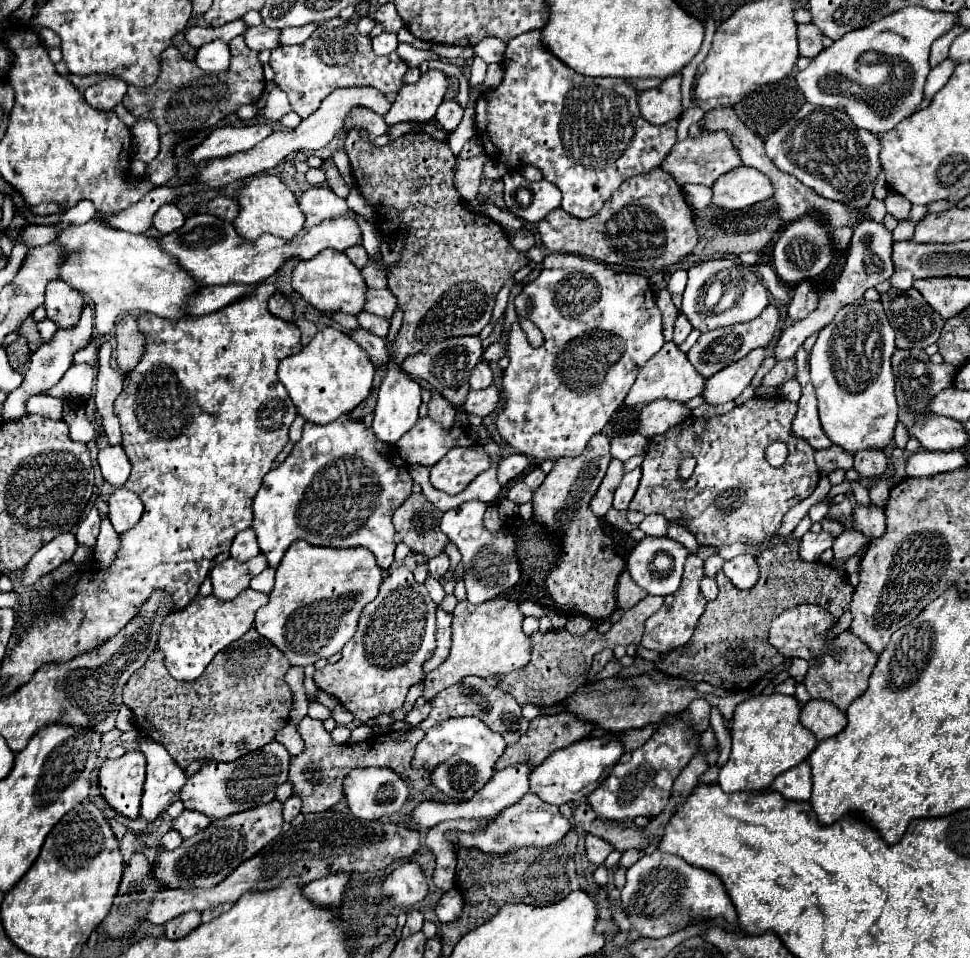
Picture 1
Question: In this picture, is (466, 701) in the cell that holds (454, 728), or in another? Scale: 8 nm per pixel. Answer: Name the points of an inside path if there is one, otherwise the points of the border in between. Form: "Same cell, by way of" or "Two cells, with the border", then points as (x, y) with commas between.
Two cells, with the border (426, 731), (450, 718), (476, 717), (482, 720), (492, 732), (502, 735), (507, 745)

